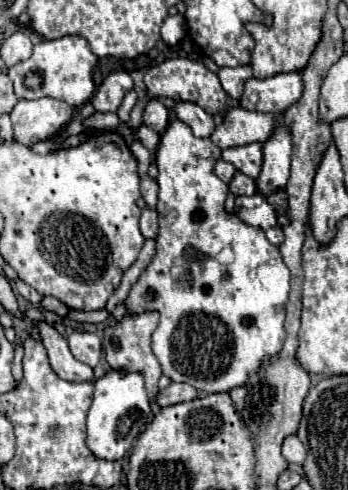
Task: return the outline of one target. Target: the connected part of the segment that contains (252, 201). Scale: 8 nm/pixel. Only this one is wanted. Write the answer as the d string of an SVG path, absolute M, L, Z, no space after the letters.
M261 194L237 196L237 200L235 200L235 214L241 216L241 220L245 220L247 224L261 226L263 230L267 230L267 228L277 224L275 208Z

